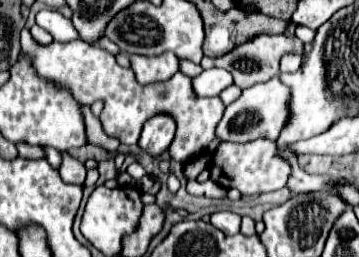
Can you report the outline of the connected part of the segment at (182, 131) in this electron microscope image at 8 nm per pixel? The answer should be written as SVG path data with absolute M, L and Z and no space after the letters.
M22 30L20 56L30 56L36 74L44 80L52 80L62 88L66 88L76 98L76 102L92 104L96 100L102 100L104 102L104 110L100 116L102 128L108 136L118 138L122 144L128 146L136 144L144 120L160 112L174 116L178 124L176 138L170 144L170 154L174 160L182 164L194 160L200 154L200 150L216 138L214 128L222 118L224 104L220 102L220 98L196 98L190 88L190 78L184 76L182 72L176 72L166 82L154 82L142 86L136 82L134 72L130 68L118 66L114 56L104 48L90 46L80 40L66 44L60 42L38 44L28 30Z

